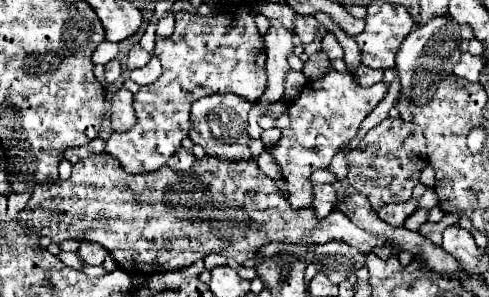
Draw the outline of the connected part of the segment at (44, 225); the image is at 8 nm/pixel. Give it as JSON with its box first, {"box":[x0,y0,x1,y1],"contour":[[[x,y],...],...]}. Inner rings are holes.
{"box":[17,152,387,276],"contour":[[[103,152],[73,164],[71,176],[75,178],[35,186],[25,212],[17,220],[23,226],[35,228],[39,238],[49,236],[55,244],[69,238],[97,242],[133,276],[179,270],[195,264],[195,260],[203,260],[211,252],[243,264],[269,242],[303,246],[331,242],[331,228],[333,240],[341,240],[363,254],[371,254],[377,246],[387,246],[387,240],[363,232],[343,212],[331,212],[327,218],[309,224],[309,214],[291,212],[283,192],[259,170],[253,158],[197,160],[191,172],[173,172],[173,168],[165,166],[159,172],[131,176],[123,172],[119,160]],[[223,196],[229,196],[229,204],[225,204]]]}

